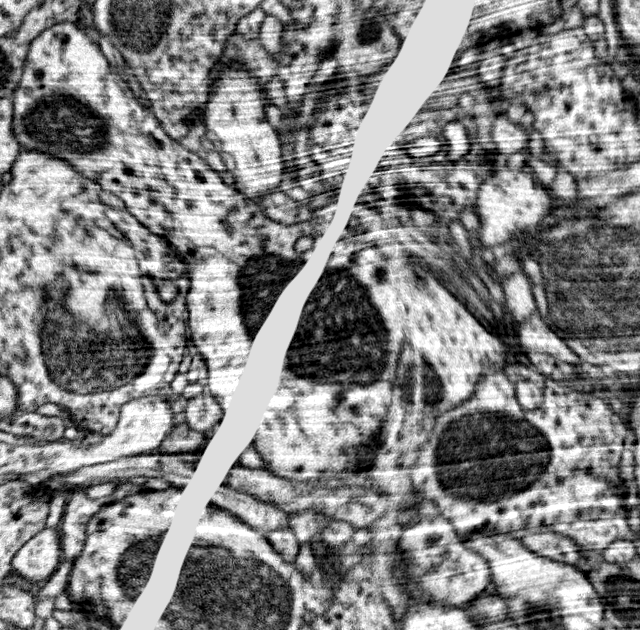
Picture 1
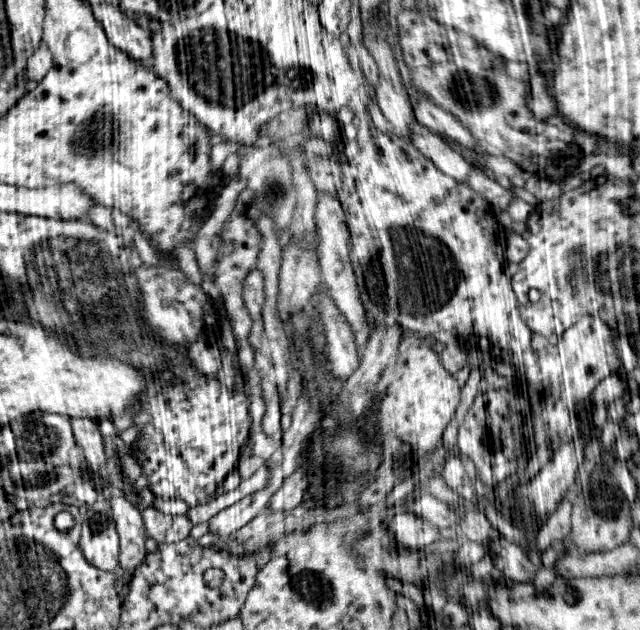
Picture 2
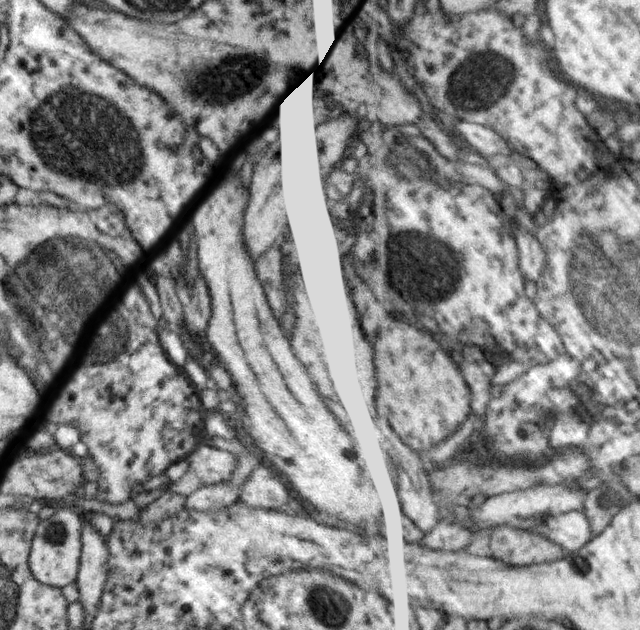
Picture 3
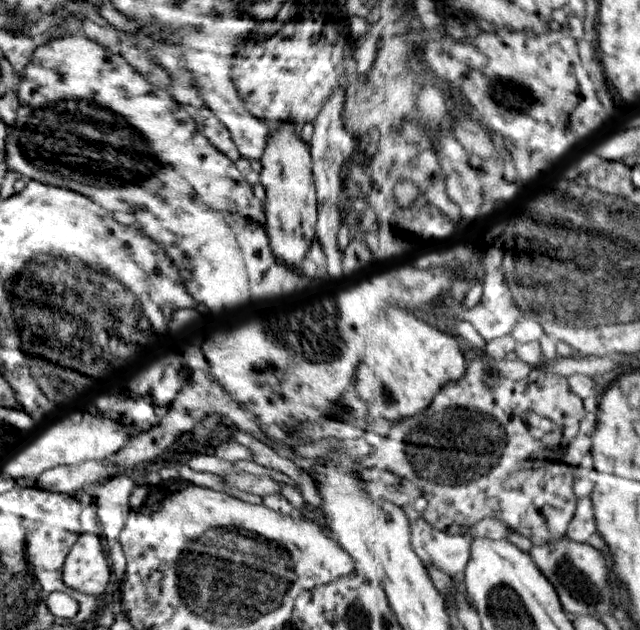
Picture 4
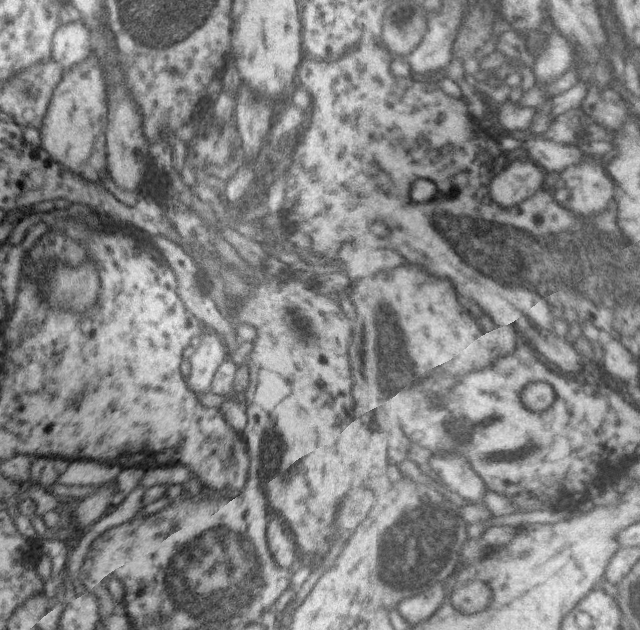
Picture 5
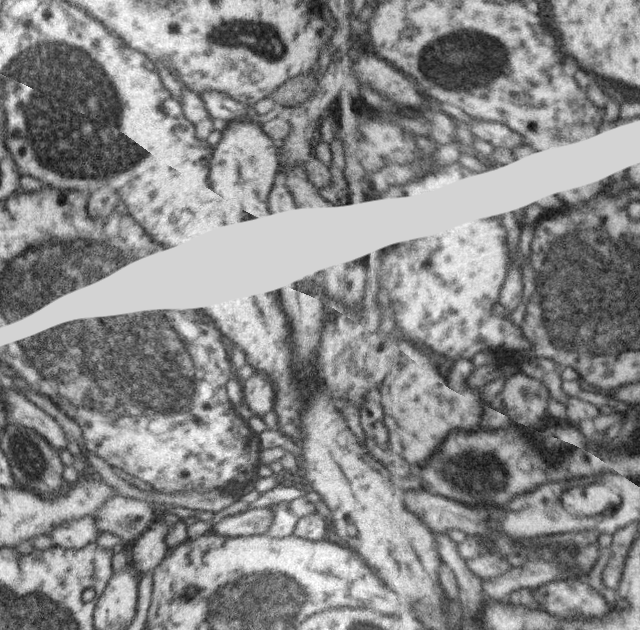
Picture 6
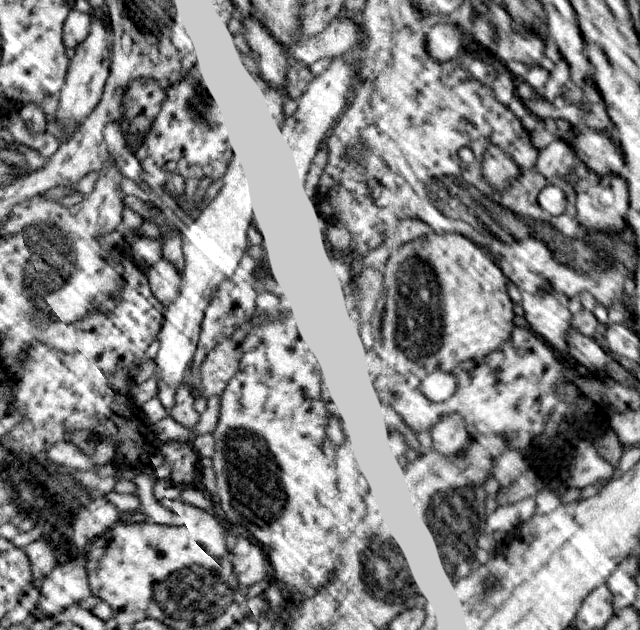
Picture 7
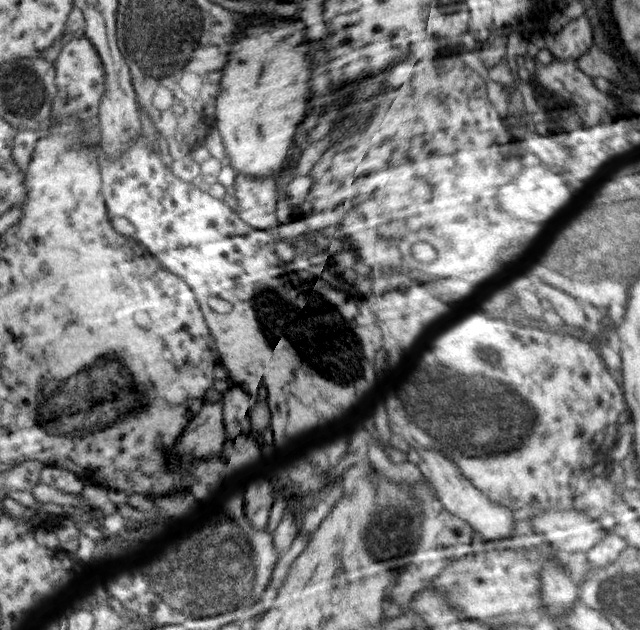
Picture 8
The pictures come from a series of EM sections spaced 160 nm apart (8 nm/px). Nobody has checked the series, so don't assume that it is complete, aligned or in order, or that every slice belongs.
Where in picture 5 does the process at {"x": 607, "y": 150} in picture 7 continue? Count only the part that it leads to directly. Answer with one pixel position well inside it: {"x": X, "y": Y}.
{"x": 558, "y": 158}

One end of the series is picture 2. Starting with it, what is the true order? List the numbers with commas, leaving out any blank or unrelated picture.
2, 3, 6, 4, 1, 8, 5, 7

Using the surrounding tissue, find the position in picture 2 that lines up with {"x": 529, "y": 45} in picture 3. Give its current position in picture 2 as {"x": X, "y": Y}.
{"x": 542, "y": 79}

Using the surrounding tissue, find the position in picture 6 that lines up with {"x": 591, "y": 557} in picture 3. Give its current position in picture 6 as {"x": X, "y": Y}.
{"x": 612, "y": 601}

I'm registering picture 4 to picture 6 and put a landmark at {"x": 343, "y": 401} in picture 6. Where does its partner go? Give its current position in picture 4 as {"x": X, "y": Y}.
{"x": 308, "y": 350}

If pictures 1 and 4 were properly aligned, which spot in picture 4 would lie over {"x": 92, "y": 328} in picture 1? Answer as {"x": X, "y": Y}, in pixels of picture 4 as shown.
{"x": 91, "y": 354}

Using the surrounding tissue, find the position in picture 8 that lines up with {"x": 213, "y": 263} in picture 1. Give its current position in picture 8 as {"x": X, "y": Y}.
{"x": 214, "y": 282}

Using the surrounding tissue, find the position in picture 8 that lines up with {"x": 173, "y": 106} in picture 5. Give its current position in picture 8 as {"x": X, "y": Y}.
{"x": 165, "y": 133}

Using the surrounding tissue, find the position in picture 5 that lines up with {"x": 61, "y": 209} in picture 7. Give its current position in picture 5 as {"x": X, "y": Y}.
{"x": 88, "y": 214}

